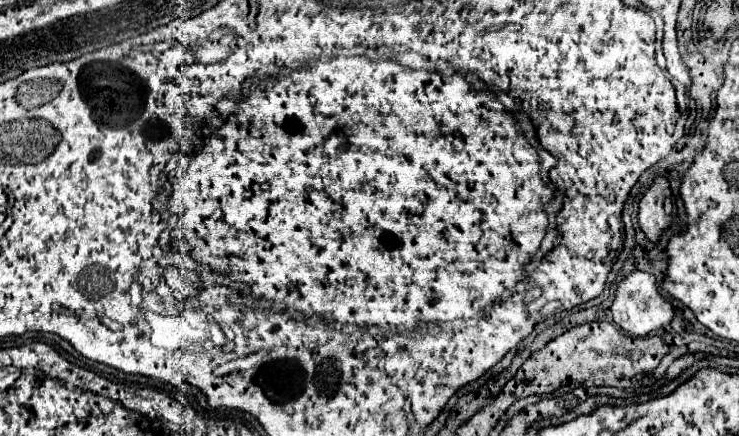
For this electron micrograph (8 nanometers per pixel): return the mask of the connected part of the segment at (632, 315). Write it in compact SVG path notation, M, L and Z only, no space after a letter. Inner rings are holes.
M630 272L616 288L614 302L610 306L614 322L630 336L646 336L652 330L658 330L666 324L670 324L674 310L668 300L664 300L656 288L656 278L648 272Z

